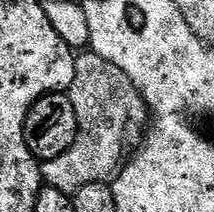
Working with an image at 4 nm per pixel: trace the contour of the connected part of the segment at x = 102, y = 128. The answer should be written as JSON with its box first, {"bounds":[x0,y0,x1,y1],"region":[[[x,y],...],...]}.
{"bounds":[41,51,149,195],"region":[[[83,51],[75,59],[75,78],[69,94],[76,112],[79,130],[76,141],[57,159],[42,162],[41,181],[48,189],[74,195],[86,185],[114,182],[143,145],[149,132],[149,114],[139,88],[109,59]]]}

